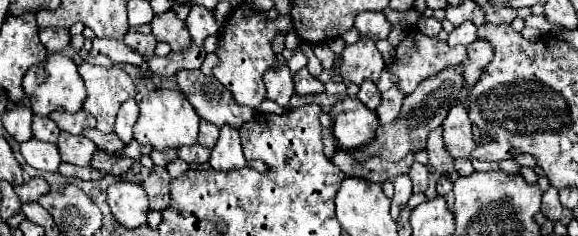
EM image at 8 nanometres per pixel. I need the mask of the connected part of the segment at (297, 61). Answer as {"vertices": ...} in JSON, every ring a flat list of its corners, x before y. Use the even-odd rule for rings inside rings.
{"vertices":[[301,44,297,48,293,48,293,56,291,56,291,60,287,60,287,64,289,64,291,72,297,72,307,66,307,54,301,50]]}

